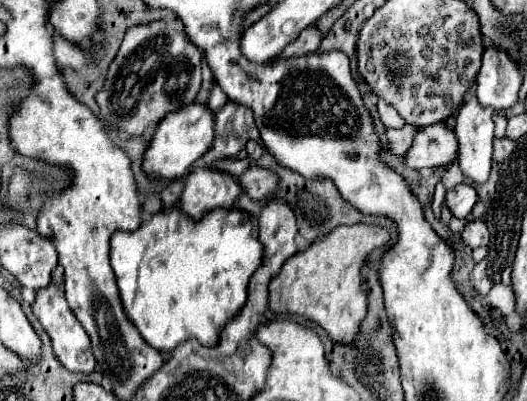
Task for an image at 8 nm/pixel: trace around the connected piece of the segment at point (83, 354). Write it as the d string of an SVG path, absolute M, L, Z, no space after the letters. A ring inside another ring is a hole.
M55 267L49 287L43 287L41 291L37 291L35 301L33 301L33 313L39 319L39 323L43 325L43 329L47 331L47 335L51 337L51 347L53 347L53 353L57 355L57 361L67 371L91 373L95 367L91 341L89 341L89 335L85 333L85 329L81 327L81 323L77 321L77 317L73 315L73 311L69 309L69 305L63 297L63 269L61 267Z

